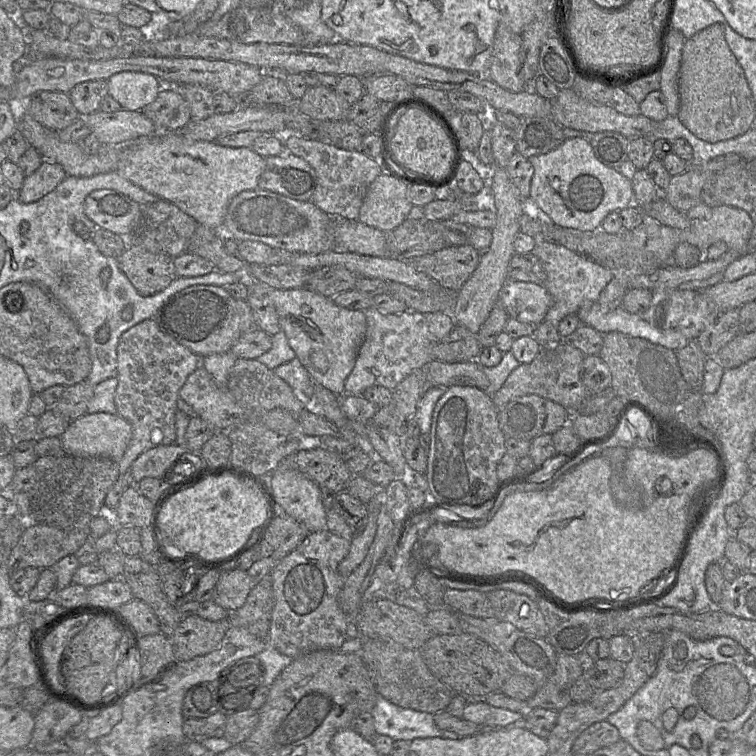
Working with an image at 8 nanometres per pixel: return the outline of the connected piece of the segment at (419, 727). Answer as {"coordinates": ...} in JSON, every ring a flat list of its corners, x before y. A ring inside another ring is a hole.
{"coordinates":[[384,697,377,700,372,711,375,731,395,740,412,741,417,738,442,738,458,740,460,736,438,728,434,714,397,706]]}

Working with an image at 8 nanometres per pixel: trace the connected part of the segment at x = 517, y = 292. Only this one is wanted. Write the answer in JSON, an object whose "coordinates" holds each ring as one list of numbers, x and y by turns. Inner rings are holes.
{"coordinates":[[507,279,499,292,498,303,510,318,538,325,544,321,553,300,543,284]]}

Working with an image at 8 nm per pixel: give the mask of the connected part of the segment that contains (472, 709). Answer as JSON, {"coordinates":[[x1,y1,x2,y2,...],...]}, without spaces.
{"coordinates":[[468,703,462,718,484,728,502,728,523,718,523,714,503,708,496,708,487,703]]}

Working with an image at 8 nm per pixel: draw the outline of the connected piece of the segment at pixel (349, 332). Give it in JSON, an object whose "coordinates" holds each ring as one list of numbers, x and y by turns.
{"coordinates":[[246,267,234,272,234,275,239,278,238,283,249,288,250,294,264,295,273,303,281,330,315,383,338,396,345,394,345,381,354,368,366,333,364,311,338,306,333,298,325,297,306,287,289,290,273,288,256,280]]}

